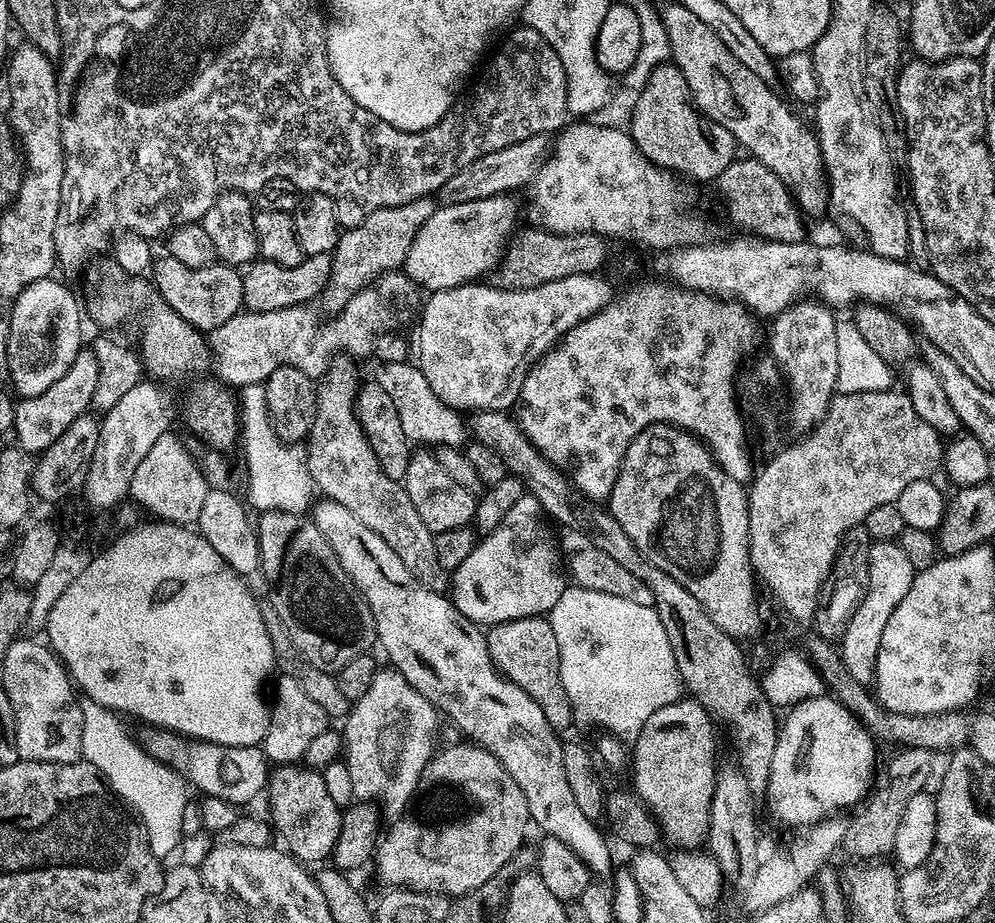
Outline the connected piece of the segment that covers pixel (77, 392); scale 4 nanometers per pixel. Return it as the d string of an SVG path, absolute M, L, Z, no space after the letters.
M82 350L77 354L72 369L62 374L62 378L58 378L58 382L54 382L50 390L42 390L40 396L23 397L15 405L15 443L29 454L39 454L46 451L52 443L57 442L75 419L85 415L93 407L98 374L99 365L94 353L90 350Z

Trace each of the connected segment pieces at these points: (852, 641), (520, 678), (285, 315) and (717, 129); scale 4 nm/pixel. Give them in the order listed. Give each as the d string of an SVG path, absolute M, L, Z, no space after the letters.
M877 540L873 543L868 552L868 586L860 605L843 625L844 641L838 644L840 660L846 666L850 678L854 678L854 682L868 686L875 681L882 630L886 630L886 622L890 622L890 614L894 614L898 602L906 598L906 590L910 590L916 573L899 543L891 540Z
M527 616L521 620L507 620L491 625L487 629L486 639L488 653L496 671L504 679L514 682L526 694L530 694L530 698L534 698L538 706L542 706L542 714L546 714L550 726L557 730L570 727L572 720L574 721L574 713L566 694L566 686L562 686L558 638L554 638L551 619Z
M397 270L378 277L372 284L367 284L361 292L350 297L343 310L329 319L332 320L329 324L320 324L319 318L311 312L311 307L302 304L269 312L241 310L237 316L230 318L230 322L222 322L222 326L218 326L210 333L210 348L214 353L214 366L220 370L219 377L225 383L240 390L248 384L263 384L268 376L274 374L274 370L279 368L297 368L302 370L302 374L320 378L325 375L324 370L328 366L328 358L332 352L344 347L358 356L366 354L368 356L373 351L373 344L378 336L384 332L399 329L399 324L406 323L412 315L413 319L421 304L421 289L409 276L405 276L403 271Z
M675 64L655 67L632 109L632 128L628 133L660 168L692 174L698 180L712 180L723 177L726 167L736 158L738 145L733 135L696 108L685 75Z

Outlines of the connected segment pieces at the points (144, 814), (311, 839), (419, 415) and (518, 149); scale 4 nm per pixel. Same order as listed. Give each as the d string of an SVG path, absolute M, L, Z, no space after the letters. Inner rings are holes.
M81 695L79 701L82 710L83 759L101 772L109 788L133 813L140 812L138 820L148 835L152 852L163 854L177 851L181 847L180 842L185 839L182 812L190 805L190 788L184 777L156 759L143 743L136 741L135 744L131 734L120 725L121 717L111 708L94 702L94 698L86 695Z
M294 763L281 764L271 769L266 785L268 808L272 811L270 820L275 831L284 835L288 843L287 851L301 862L327 861L336 849L338 838L334 836L340 833L342 812L334 812L334 798L326 798L326 794L330 793L326 790L323 775L313 767Z
M411 361L384 362L376 366L373 381L390 395L394 406L398 409L402 432L411 443L424 442L426 446L450 445L463 447L470 438L470 430L466 420L457 409L442 402L430 388L426 376L422 374L419 365ZM432 444L432 445L428 445Z
M547 135L531 136L522 142L514 142L514 146L506 146L502 150L494 150L466 166L468 172L464 176L454 174L456 180L447 180L441 186L438 200L441 205L474 202L472 196L490 198L515 193L515 188L527 185L535 176L537 169L544 162L550 150L550 140Z

